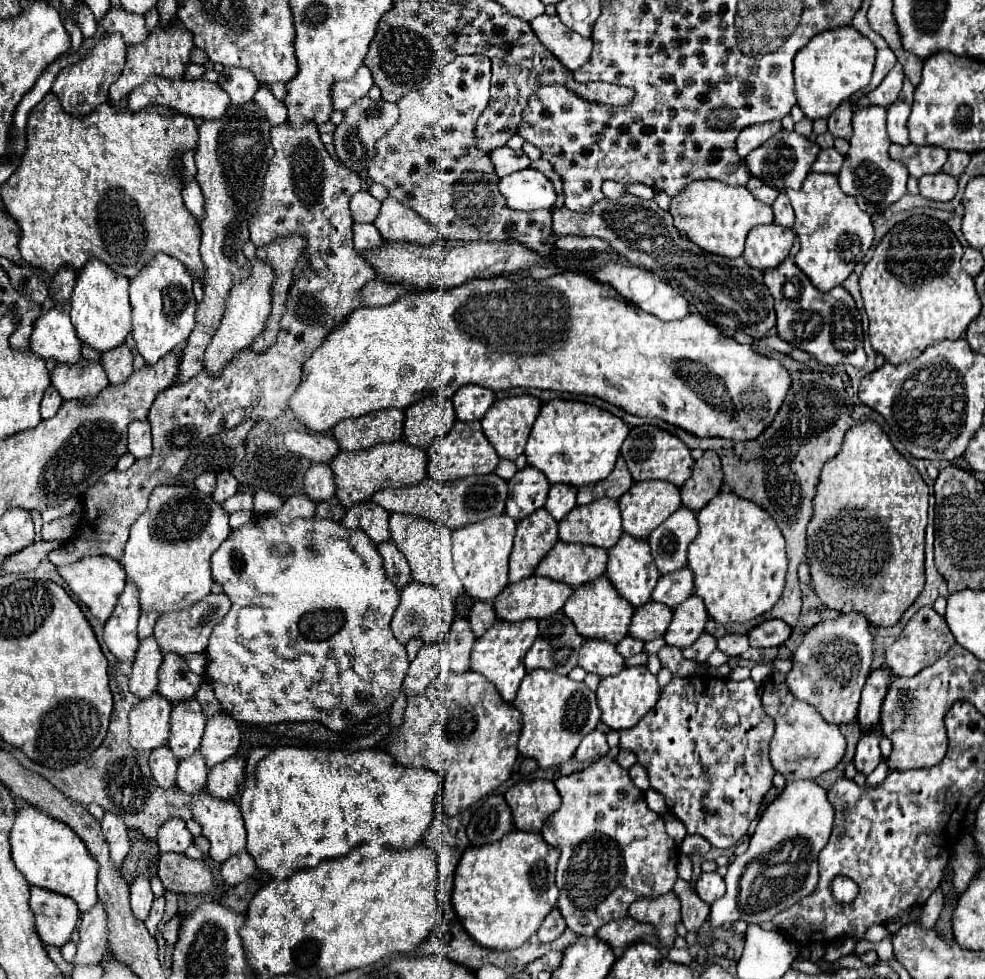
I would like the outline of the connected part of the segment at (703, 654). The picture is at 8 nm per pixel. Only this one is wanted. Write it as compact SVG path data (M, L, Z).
M704 632L704 634L700 634L700 638L692 646L688 646L686 650L682 650L682 654L684 654L684 658L694 660L700 666L700 664L704 664L708 660L708 656L714 650L716 650L716 638L712 638L710 634Z

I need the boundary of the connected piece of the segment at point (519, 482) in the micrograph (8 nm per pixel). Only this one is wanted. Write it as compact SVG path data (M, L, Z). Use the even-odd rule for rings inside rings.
M524 468L508 480L508 500L506 500L506 514L514 520L522 520L534 510L542 508L548 496L550 484L546 482L544 474L534 468Z

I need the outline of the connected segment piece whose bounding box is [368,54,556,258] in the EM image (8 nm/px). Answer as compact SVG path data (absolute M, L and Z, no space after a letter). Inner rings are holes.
M482 54L458 56L442 67L440 80L428 82L422 90L406 94L400 106L398 124L378 140L376 156L368 168L368 176L386 186L388 194L412 208L426 222L430 222L444 240L516 240L540 256L552 256L556 238L552 232L552 210L520 212L510 210L498 194L498 176L490 156L480 152L474 144L474 122L488 104L490 90L490 60Z

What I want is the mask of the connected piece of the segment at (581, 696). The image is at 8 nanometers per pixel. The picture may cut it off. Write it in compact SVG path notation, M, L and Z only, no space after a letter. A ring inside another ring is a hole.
M550 670L528 672L512 706L522 714L518 750L524 758L536 760L540 768L556 768L570 760L580 740L600 722L596 694L588 690L584 682L574 682L568 676L558 676Z

